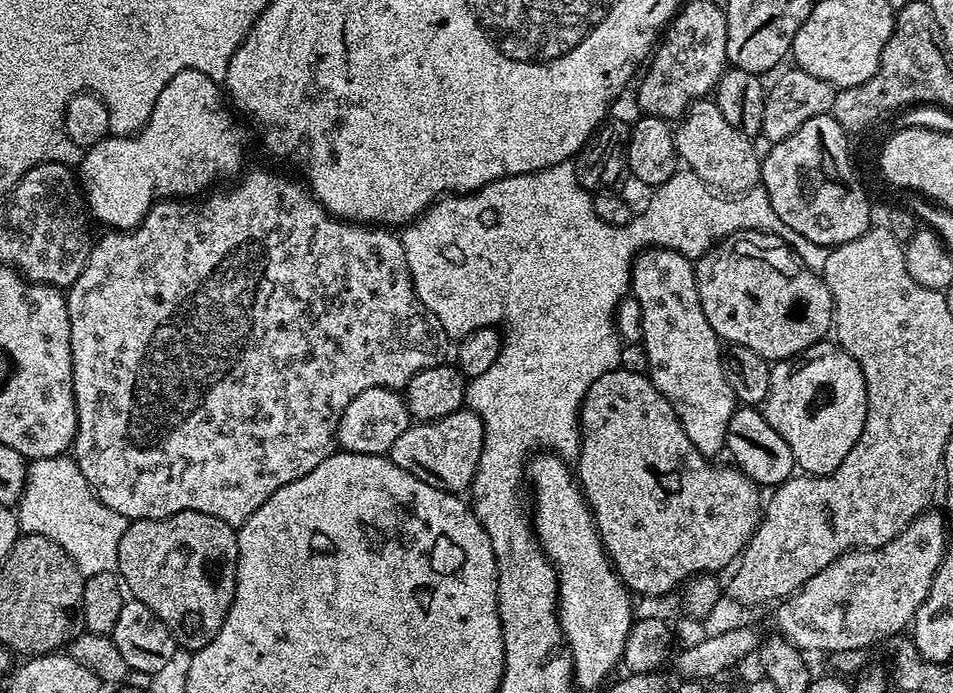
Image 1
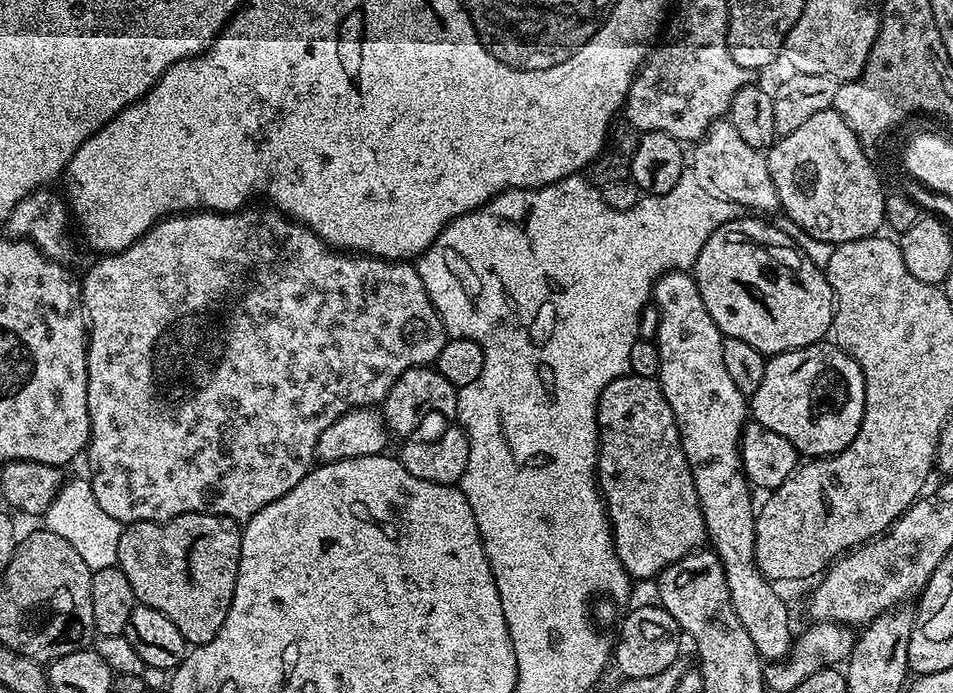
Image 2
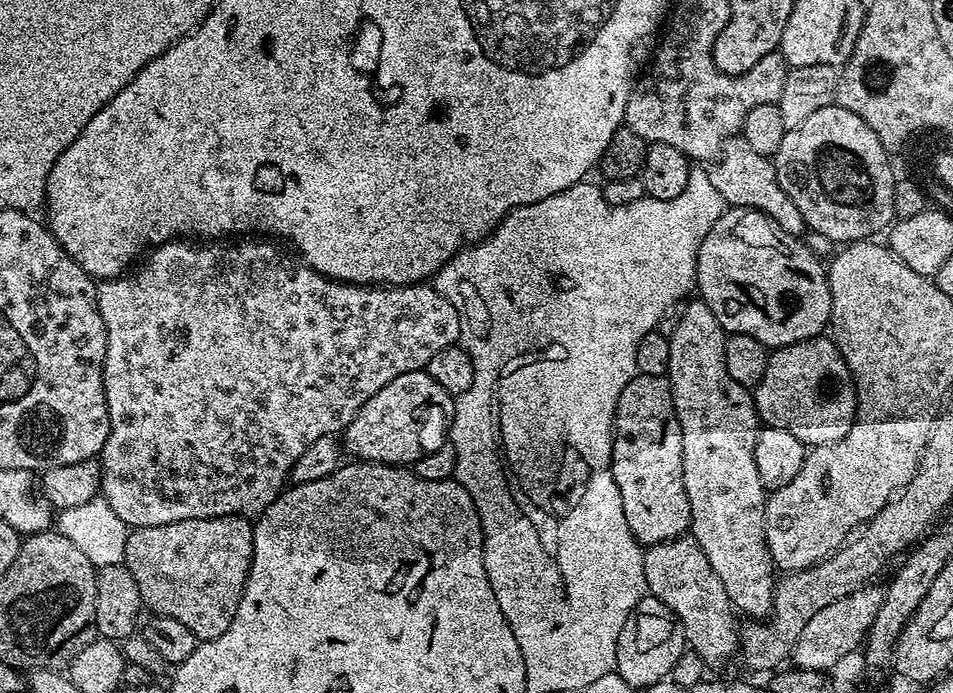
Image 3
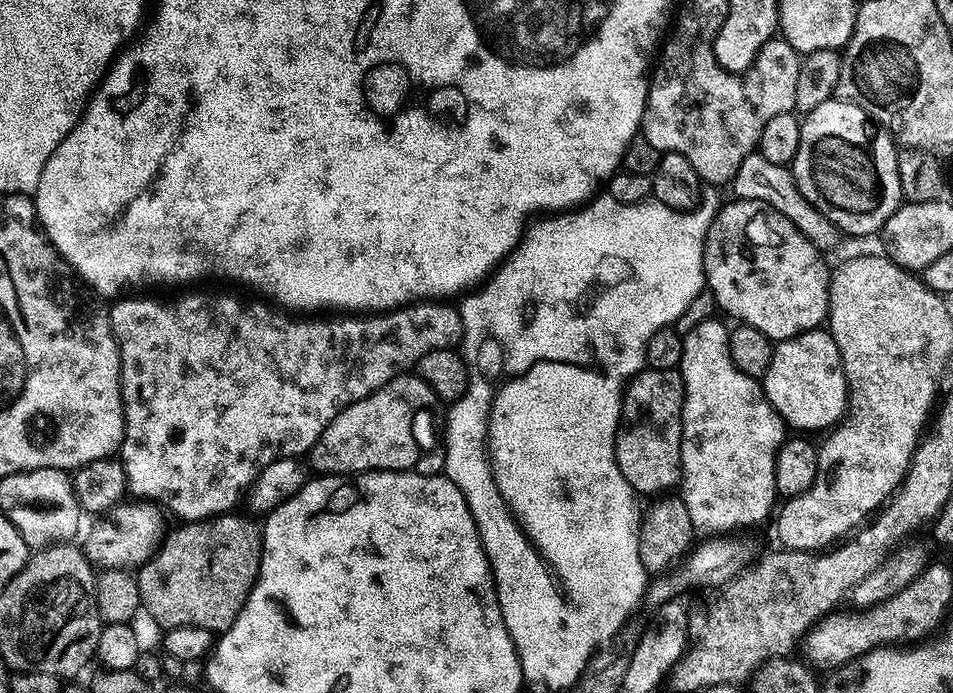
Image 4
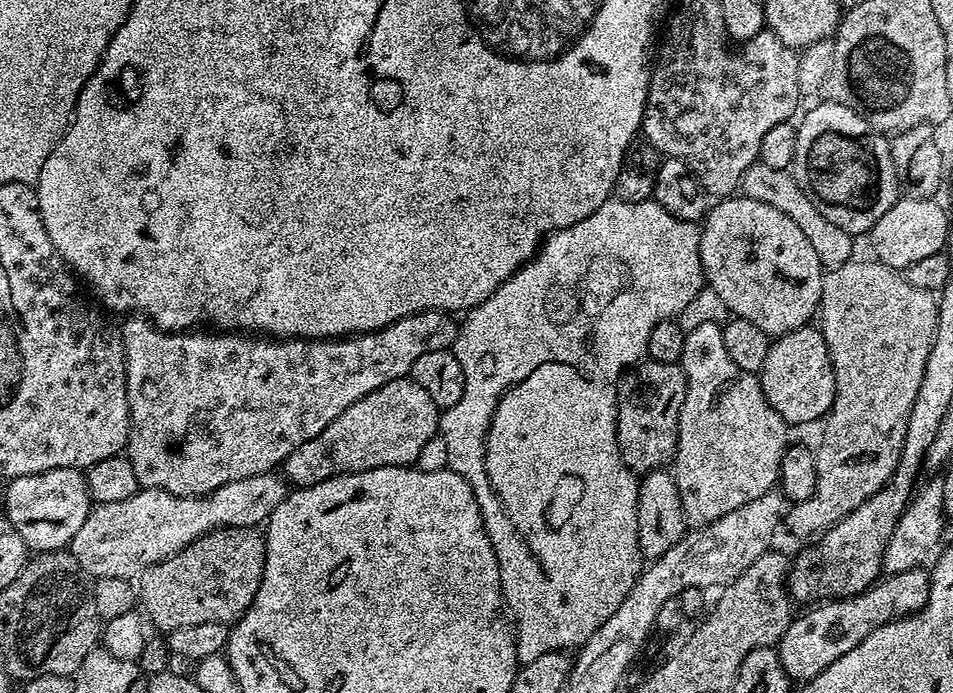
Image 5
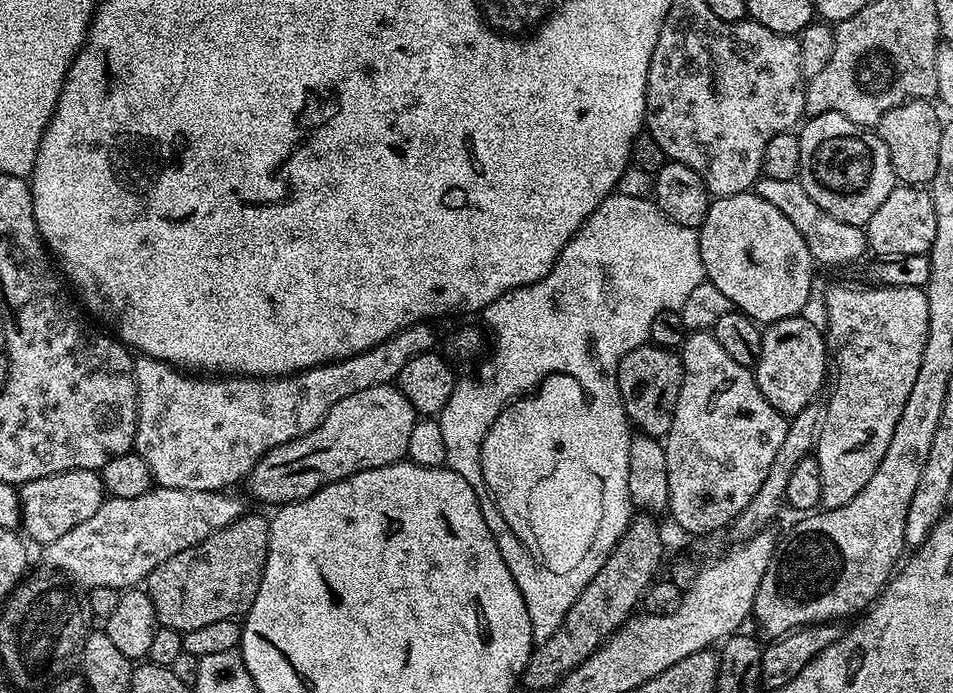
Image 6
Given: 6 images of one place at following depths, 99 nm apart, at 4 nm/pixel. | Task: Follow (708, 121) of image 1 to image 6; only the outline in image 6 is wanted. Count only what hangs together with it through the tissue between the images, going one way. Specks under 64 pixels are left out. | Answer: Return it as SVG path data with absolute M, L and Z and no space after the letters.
M761 175L754 185L754 191L757 196L766 198L770 206L778 206L778 210L782 210L786 218L790 218L794 230L802 234L802 242L806 242L806 250L810 250L817 265L829 264L832 268L840 268L843 264L852 264L855 260L862 259L864 255L869 255L867 231L861 225L838 222L834 214L826 214L826 210L822 210L822 206L818 206L818 202L814 202L810 194L806 194L799 179L787 180Z

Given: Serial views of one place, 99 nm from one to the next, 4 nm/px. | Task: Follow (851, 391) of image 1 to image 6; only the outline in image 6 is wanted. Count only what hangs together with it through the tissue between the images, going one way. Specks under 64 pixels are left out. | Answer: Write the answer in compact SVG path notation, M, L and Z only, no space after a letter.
M791 316L767 325L763 329L762 354L754 369L766 402L785 414L798 413L811 405L824 384L824 375L830 372L830 348L825 333L821 329L819 332L806 317Z

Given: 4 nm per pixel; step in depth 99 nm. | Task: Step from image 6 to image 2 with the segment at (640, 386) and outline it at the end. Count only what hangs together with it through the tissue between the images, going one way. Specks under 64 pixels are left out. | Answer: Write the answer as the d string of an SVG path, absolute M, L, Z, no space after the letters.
M629 374L614 378L614 382L602 390L596 407L596 421L600 427L596 478L600 495L604 497L604 507L608 509L608 521L612 523L612 542L618 558L633 581L659 577L671 564L697 551L706 540L698 490L680 445L674 410L670 410L670 402L666 402L662 394L659 379Z

